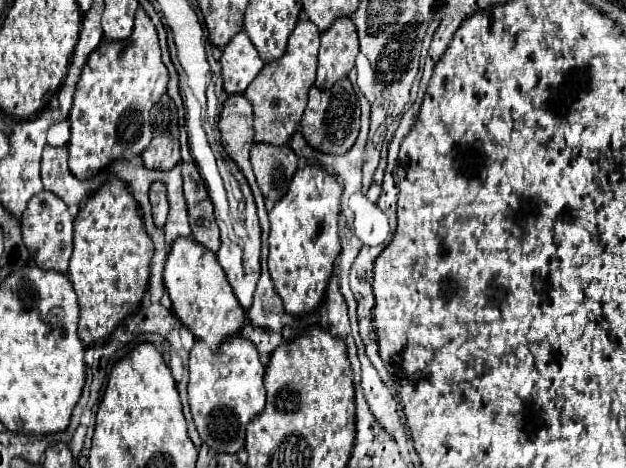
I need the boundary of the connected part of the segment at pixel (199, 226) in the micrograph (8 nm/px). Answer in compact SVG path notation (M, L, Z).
M183 181L183 185L185 185L187 207L189 207L191 235L197 243L201 243L203 247L215 253L219 249L219 227L213 217L211 201L205 201L199 197L197 181Z

